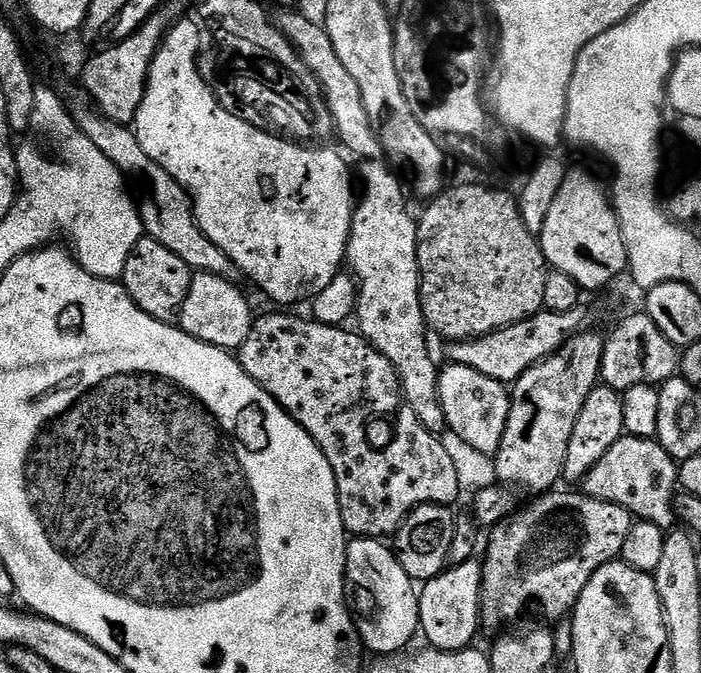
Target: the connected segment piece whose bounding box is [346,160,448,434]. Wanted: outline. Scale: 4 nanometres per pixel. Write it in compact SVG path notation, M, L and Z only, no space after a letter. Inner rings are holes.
M382 161L364 163L360 176L365 184L364 197L361 200L359 197L352 209L346 257L347 267L352 267L351 275L358 281L355 327L394 366L404 391L404 402L414 410L418 422L428 432L440 434L447 429L448 423L438 398L440 368L432 361L432 352L424 337L426 325L420 301L420 267L416 253L418 224L400 197L400 184L395 174Z

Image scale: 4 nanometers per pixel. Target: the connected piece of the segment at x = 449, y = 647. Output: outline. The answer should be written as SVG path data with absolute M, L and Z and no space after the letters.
M473 558L455 564L440 575L427 581L419 589L420 632L429 640L433 649L442 652L460 652L463 648L473 647L472 639L476 631L481 631L480 591L484 569L479 559Z

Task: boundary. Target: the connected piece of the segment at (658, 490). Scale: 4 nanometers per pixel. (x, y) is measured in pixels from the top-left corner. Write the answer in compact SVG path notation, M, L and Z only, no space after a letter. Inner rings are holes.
M625 434L610 446L610 450L606 450L602 462L584 476L582 492L593 500L622 506L637 521L649 520L651 524L668 530L677 523L674 501L679 482L678 462L660 445L659 440L642 440Z

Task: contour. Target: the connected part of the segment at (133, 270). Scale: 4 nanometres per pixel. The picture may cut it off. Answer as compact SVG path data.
M142 239L130 254L126 262L126 270L122 277L124 291L143 312L150 314L155 320L171 321L184 305L186 294L190 290L190 282L194 273L178 254L170 254L162 242Z

